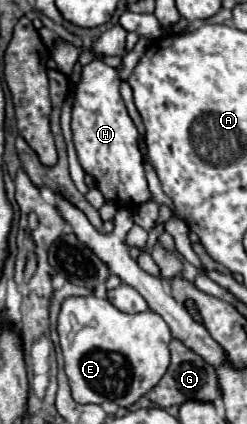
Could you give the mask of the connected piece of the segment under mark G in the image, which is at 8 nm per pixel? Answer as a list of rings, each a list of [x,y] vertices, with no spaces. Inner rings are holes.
[[[172,340],[170,342],[170,356],[172,356],[172,362],[168,366],[168,372],[162,376],[162,380],[148,392],[148,398],[162,406],[162,408],[168,408],[168,406],[178,406],[186,400],[202,400],[202,402],[214,402],[218,396],[220,396],[220,390],[218,390],[218,376],[214,372],[212,366],[208,366],[198,354],[194,354],[192,350],[188,350],[180,340]]]

